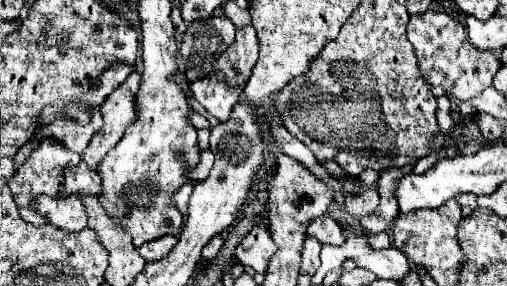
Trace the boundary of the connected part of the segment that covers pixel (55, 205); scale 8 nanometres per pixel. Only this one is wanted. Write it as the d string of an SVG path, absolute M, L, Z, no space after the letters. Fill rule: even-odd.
M38 196L32 208L36 208L34 210L36 214L46 216L50 220L50 224L64 228L68 232L76 232L86 226L84 206L78 200L78 196L68 196L68 198Z

